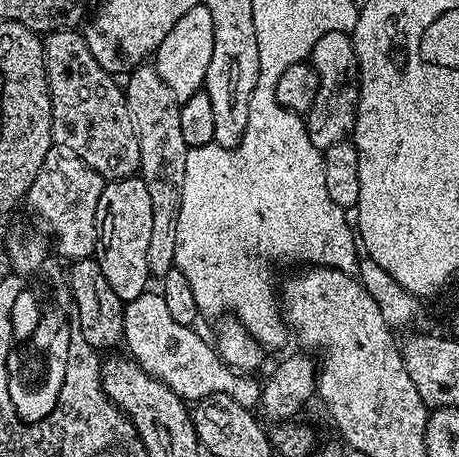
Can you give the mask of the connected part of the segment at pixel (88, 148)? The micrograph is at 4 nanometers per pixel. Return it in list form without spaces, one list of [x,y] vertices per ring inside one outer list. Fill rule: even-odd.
[[[77,29],[49,31],[42,47],[52,104],[53,145],[84,160],[104,180],[135,177],[139,173],[140,140],[136,140],[123,87],[114,83],[115,75],[96,62]]]

